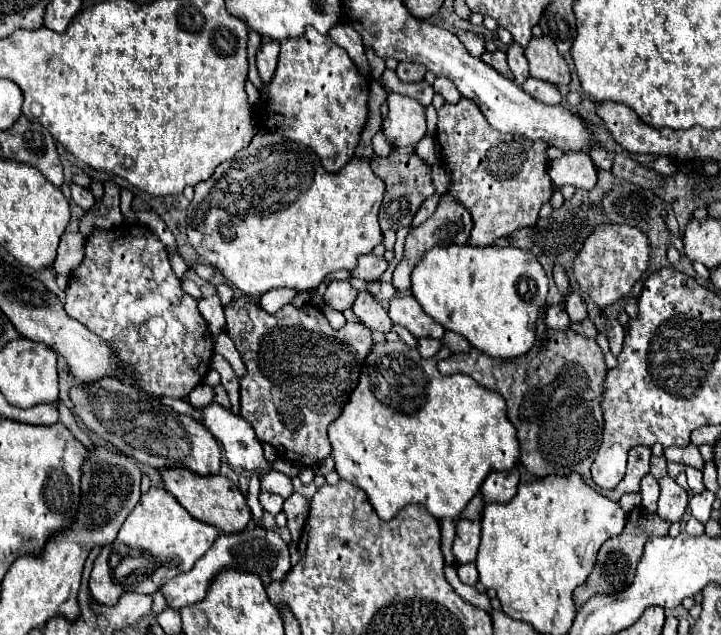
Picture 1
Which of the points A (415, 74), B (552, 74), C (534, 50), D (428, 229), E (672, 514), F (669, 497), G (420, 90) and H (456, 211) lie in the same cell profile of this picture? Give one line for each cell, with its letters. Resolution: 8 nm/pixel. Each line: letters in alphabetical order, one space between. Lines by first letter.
A
B C
D H
E F
G

